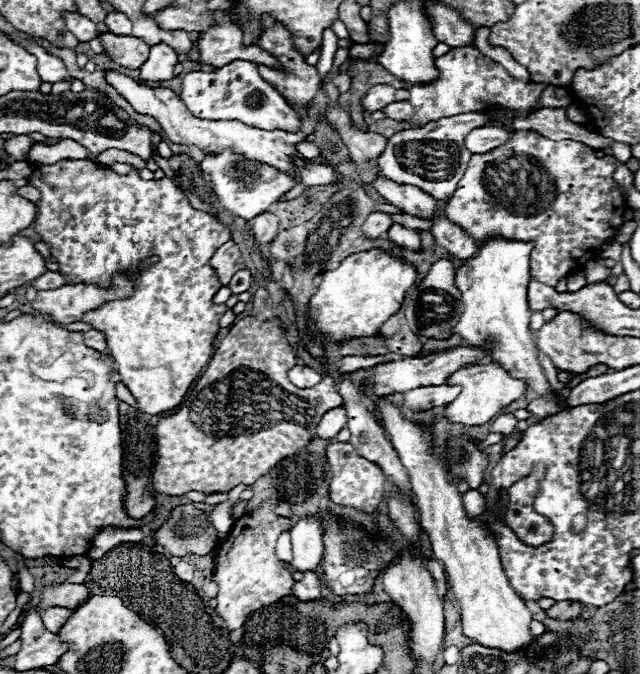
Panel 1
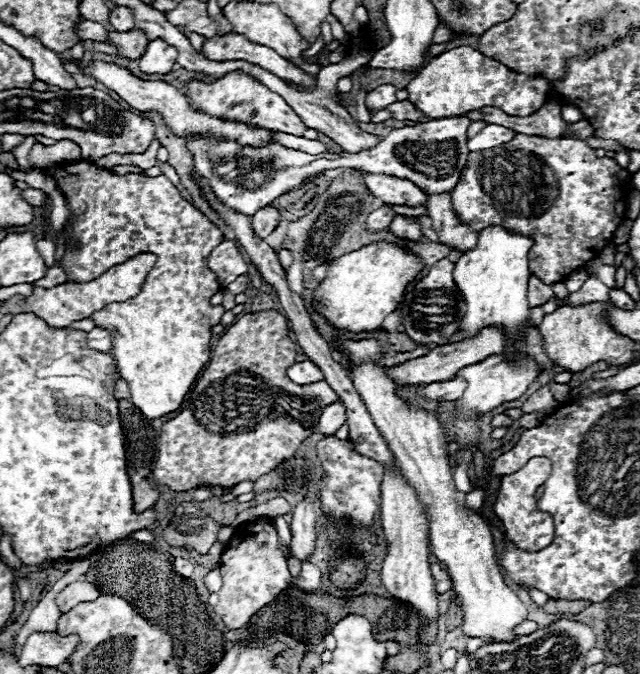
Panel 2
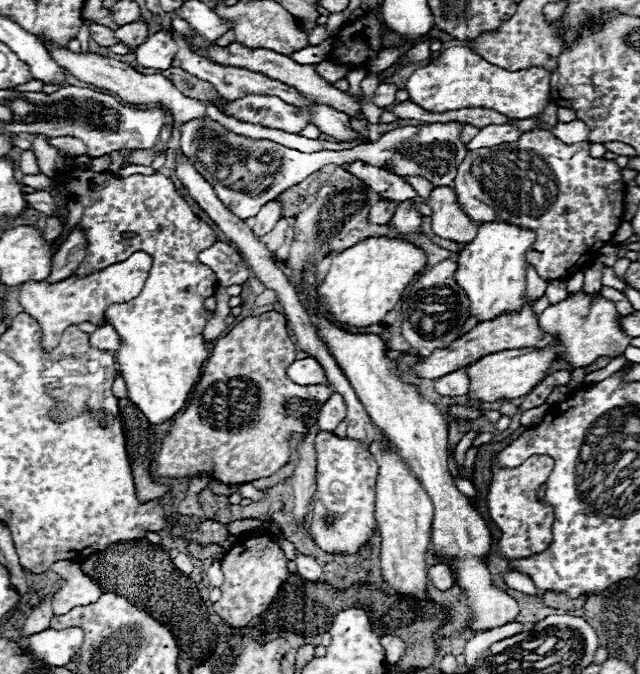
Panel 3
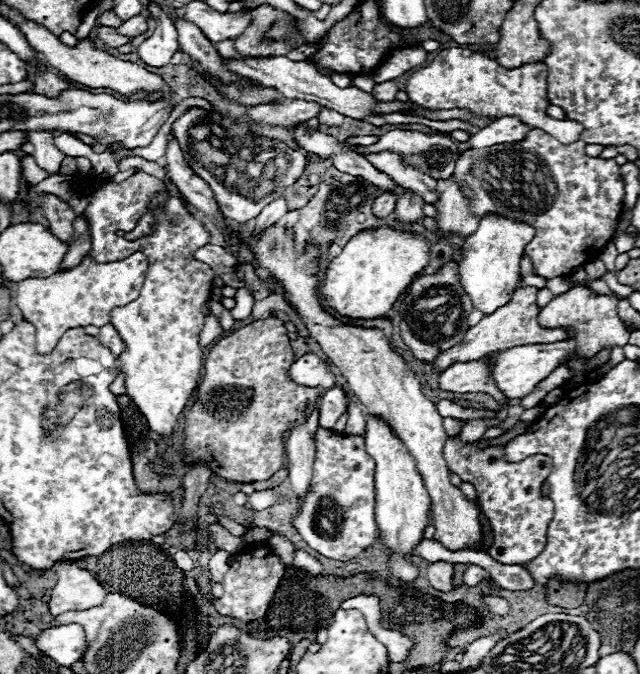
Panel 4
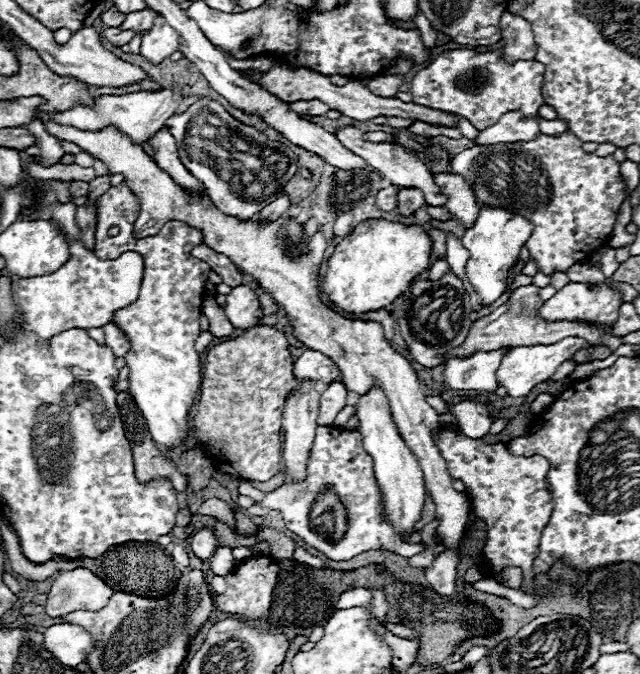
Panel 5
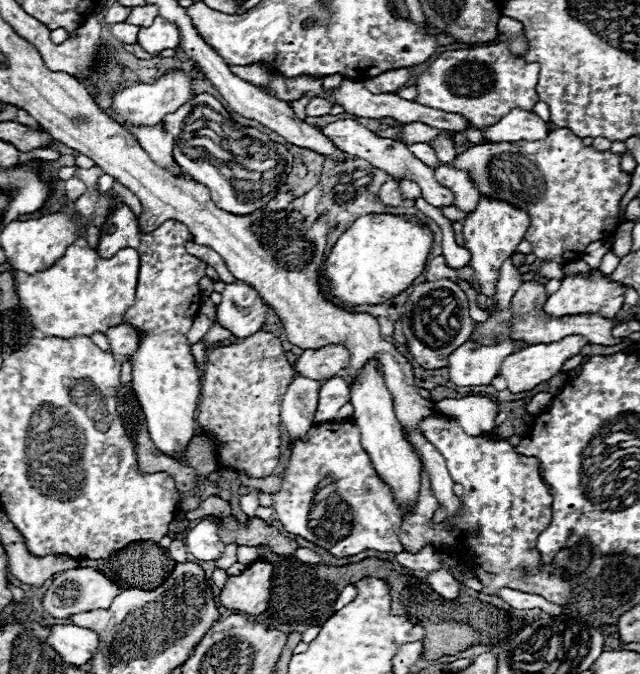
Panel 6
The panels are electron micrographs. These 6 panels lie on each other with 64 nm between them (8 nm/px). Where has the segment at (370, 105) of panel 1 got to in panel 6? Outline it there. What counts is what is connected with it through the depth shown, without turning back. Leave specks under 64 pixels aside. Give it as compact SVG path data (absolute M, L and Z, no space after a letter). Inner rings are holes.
M396 68L392 72L382 72L380 76L374 76L372 80L364 80L364 88L368 88L372 94L394 94L398 88L402 88L410 80L410 68Z

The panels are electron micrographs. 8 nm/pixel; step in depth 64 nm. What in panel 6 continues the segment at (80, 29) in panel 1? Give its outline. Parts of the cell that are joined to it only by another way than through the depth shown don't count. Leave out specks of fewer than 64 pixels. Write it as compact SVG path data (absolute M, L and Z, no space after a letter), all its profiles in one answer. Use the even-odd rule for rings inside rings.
M122 22L122 24L114 24L114 26L110 28L110 34L112 34L118 42L122 42L122 44L134 44L134 42L136 42L136 36L138 36L138 28L132 26L132 24Z

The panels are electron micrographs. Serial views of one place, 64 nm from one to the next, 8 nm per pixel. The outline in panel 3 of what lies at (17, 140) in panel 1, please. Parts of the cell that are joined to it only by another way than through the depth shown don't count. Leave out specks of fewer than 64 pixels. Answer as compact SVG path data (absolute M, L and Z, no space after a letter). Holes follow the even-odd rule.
M22 150L20 152L20 158L18 158L18 168L22 174L38 174L40 168L36 164L36 158L34 158L34 152L32 150Z

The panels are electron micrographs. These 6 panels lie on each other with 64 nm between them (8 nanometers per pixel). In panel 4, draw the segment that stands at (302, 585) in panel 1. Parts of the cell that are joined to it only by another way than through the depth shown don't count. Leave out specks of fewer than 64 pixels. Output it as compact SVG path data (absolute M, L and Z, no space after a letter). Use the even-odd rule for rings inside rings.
M296 550L294 566L306 570L306 572L312 574L312 576L320 576L320 574L322 574L322 564L320 564L314 556L310 556L308 552L302 552L302 550Z

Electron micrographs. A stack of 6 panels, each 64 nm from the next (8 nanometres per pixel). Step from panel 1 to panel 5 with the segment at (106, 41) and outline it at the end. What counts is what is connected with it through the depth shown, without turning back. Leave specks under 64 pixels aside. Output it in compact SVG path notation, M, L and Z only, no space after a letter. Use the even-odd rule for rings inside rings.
M146 8L146 10L140 10L140 12L132 12L126 16L126 20L122 22L120 28L124 30L136 30L136 32L142 32L142 30L150 30L152 24L154 24L154 18L156 18L156 12Z

